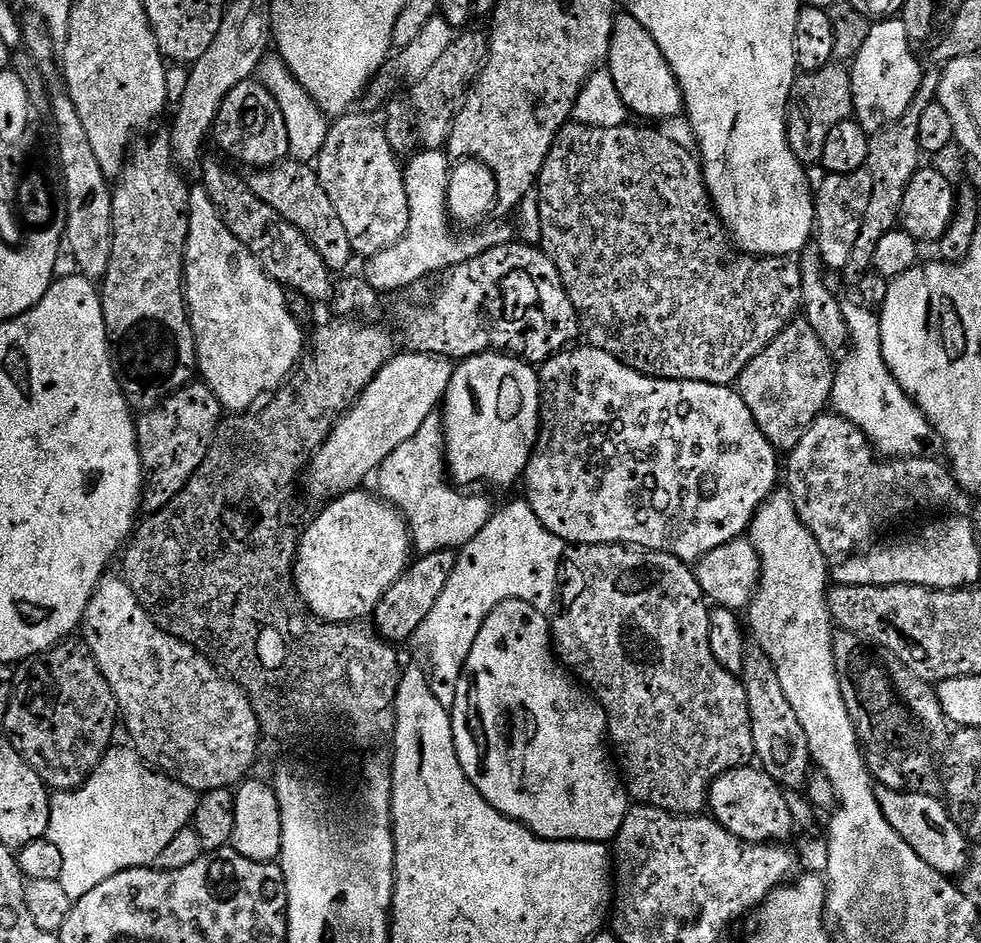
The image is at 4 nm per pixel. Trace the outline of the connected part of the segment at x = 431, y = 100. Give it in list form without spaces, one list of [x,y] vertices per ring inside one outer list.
[[[482,31],[457,35],[452,45],[426,70],[424,76],[415,81],[412,88],[412,112],[416,115],[416,136],[421,149],[443,149],[448,143],[448,132],[456,110],[468,94],[470,82],[475,80],[488,59],[488,38]]]

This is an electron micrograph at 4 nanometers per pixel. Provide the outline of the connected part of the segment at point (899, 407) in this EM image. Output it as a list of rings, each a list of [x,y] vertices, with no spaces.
[[[848,302],[844,304],[844,318],[850,351],[843,357],[845,360],[840,366],[838,364],[832,377],[830,404],[835,415],[862,429],[865,438],[881,457],[919,457],[920,448],[927,446],[928,439],[933,439],[934,433],[928,420],[920,413],[919,406],[898,386],[882,358],[879,315],[859,303]]]

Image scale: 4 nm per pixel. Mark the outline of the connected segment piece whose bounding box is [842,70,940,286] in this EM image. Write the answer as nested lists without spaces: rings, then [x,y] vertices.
[[[925,71],[920,78],[916,97],[910,102],[906,114],[897,124],[884,131],[875,133],[868,141],[868,184],[866,180],[866,203],[864,214],[859,217],[860,233],[854,236],[854,250],[850,250],[850,258],[842,270],[842,276],[848,286],[854,286],[863,276],[869,275],[872,268],[874,250],[878,250],[878,242],[887,232],[897,227],[900,218],[900,206],[906,192],[906,186],[916,169],[921,167],[922,153],[918,142],[918,118],[922,118],[922,110],[936,100],[936,90],[940,85],[940,72]]]

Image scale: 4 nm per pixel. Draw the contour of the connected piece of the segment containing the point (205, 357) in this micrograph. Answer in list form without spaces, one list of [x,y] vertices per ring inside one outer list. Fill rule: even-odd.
[[[196,186],[191,189],[188,197],[188,244],[184,247],[184,298],[188,308],[188,321],[192,324],[192,335],[196,340],[196,358],[198,361],[198,372],[202,377],[203,383],[207,384],[208,389],[220,399],[221,405],[229,413],[243,414],[257,403],[255,402],[259,396],[267,397],[269,394],[275,393],[279,385],[283,384],[289,376],[292,375],[294,369],[299,365],[306,351],[306,332],[300,329],[298,321],[292,317],[290,309],[284,305],[285,289],[276,281],[271,280],[265,274],[264,269],[252,257],[250,250],[246,250],[246,246],[242,246],[242,242],[238,242],[238,238],[234,238],[234,234],[230,234],[228,227],[222,222],[222,218],[218,218],[218,210],[214,210],[214,202],[210,202],[210,198],[205,194],[203,187]]]

